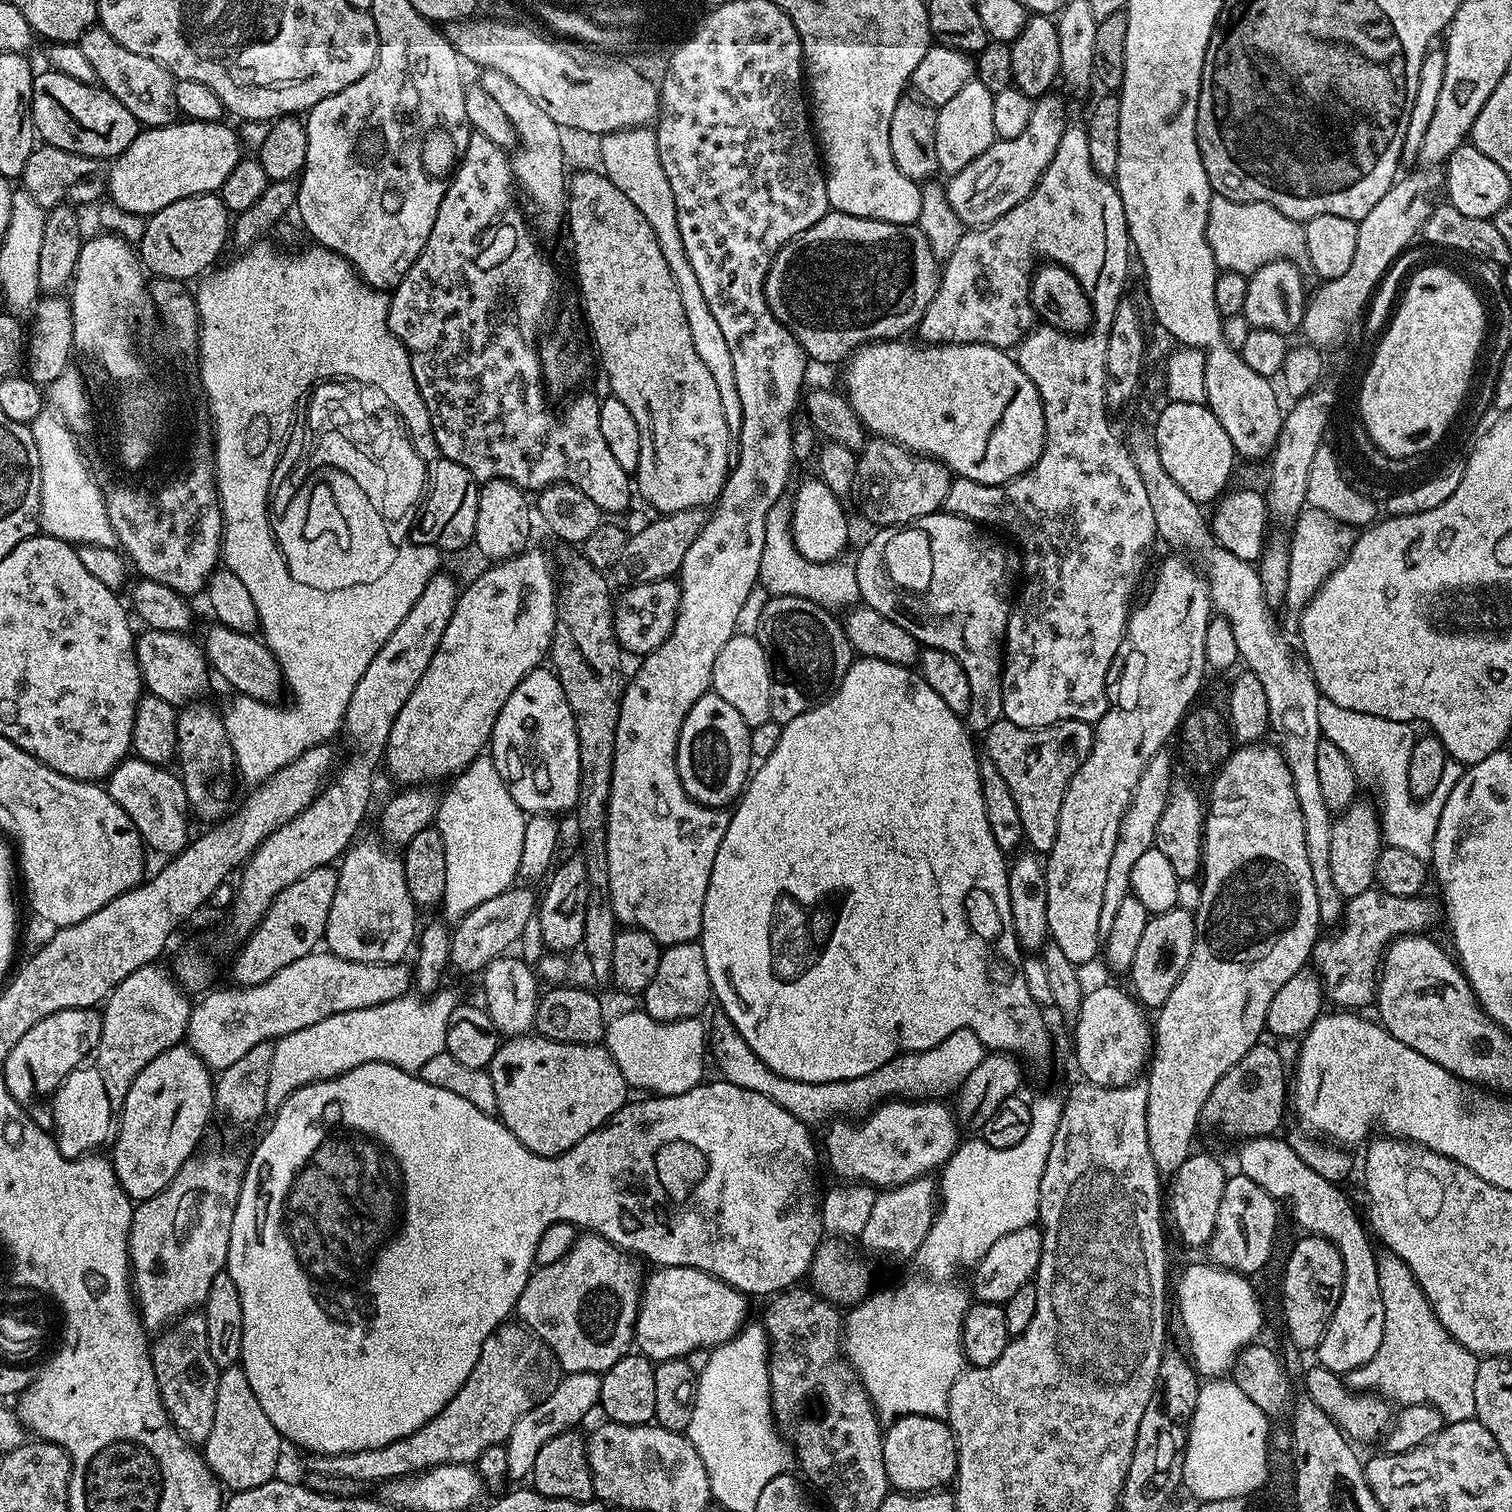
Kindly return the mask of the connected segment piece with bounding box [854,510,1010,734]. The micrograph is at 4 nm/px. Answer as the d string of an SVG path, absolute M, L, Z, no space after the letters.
M947 510L932 512L909 524L901 524L896 527L888 526L880 532L860 552L860 557L854 560L856 566L856 577L860 587L860 600L878 614L890 618L890 622L898 622L902 630L906 630L924 648L937 648L946 650L946 654L954 654L958 662L962 662L962 670L966 670L966 679L970 681L970 710L966 713L966 723L973 733L983 734L987 732L994 722L998 722L1004 715L1002 706L1002 678L1004 677L1004 641L1008 635L1008 614L1010 611L1010 596L1008 600L1008 556L1000 544L995 544L990 537L984 533L985 529L977 524L975 520L968 520L965 516L955 516Z

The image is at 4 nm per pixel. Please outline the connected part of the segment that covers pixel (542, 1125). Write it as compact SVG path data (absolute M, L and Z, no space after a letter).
M539 1034L514 1036L501 1043L500 1049L494 1054L492 1061L488 1063L486 1071L490 1074L490 1082L494 1082L494 1094L498 1094L498 1106L496 1107L498 1118L512 1131L514 1138L518 1138L518 1142L522 1142L522 1146L526 1146L539 1156L560 1156L563 1152L570 1151L577 1142L586 1138L586 1134L590 1134L601 1128L603 1124L607 1124L608 1119L630 1100L630 1095L628 1096L630 1085L625 1082L622 1070L618 1070L618 1066L607 1047L600 1044L563 1044L547 1040L545 1036Z

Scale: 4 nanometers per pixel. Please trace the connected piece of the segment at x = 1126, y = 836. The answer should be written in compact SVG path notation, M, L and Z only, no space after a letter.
M1164 750L1154 753L1146 770L1142 770L1142 778L1138 778L1138 786L1130 798L1128 809L1122 818L1122 826L1118 826L1118 842L1114 842L1114 855L1110 858L1110 870L1106 870L1106 887L1102 893L1102 914L1108 918L1115 918L1118 902L1129 896L1131 871L1138 858L1155 845L1158 822L1168 801L1168 790L1174 783L1172 760L1166 753Z

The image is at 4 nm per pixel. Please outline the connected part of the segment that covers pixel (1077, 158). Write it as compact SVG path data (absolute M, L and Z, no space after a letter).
M1069 123L1065 127L1058 150L1054 150L1054 158L1050 158L1050 166L1046 166L1042 178L1034 186L1032 193L1022 202L1018 202L1018 206L1014 206L1009 212L1002 214L1002 218L998 218L993 224L976 226L971 230L965 231L962 242L958 242L958 250L954 250L954 254L950 254L950 258L946 262L946 271L943 273L943 283L941 283L940 289L934 294L930 306L926 306L926 314L922 314L918 325L919 339L925 344L989 344L991 348L1015 349L1034 327L1034 313L1030 302L1030 286L1032 285L1032 273L1034 271L1032 259L1035 256L1044 256L1040 258L1047 258L1049 261L1061 264L1069 272L1073 272L1078 278L1084 293L1087 296L1097 296L1098 302L1096 304L1104 316L1105 325L1114 322L1114 314L1118 310L1122 297L1125 295L1124 283L1128 280L1128 256L1130 260L1128 223L1126 222L1124 207L1122 206L1122 198L1118 194L1115 183L1109 177L1098 175L1090 162L1088 130L1083 123Z

